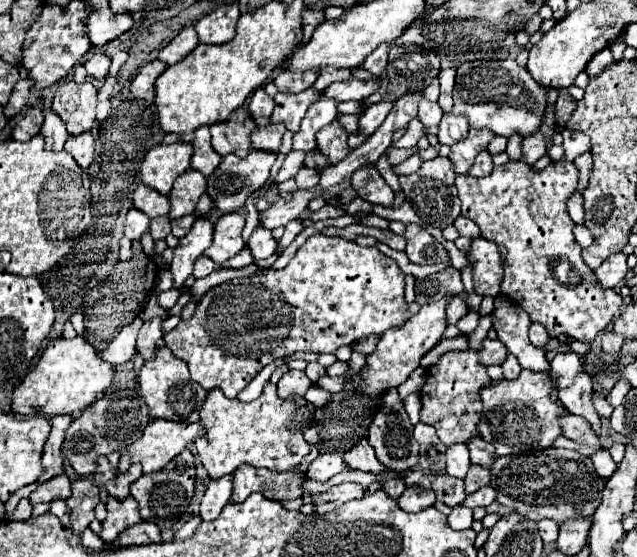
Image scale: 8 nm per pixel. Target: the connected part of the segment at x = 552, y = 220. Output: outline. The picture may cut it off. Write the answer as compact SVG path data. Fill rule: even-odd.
M509 160L503 166L493 166L485 178L457 174L455 186L459 190L461 214L481 228L483 238L507 250L501 284L503 294L519 304L531 322L543 324L553 338L567 334L581 342L593 342L619 310L621 296L615 290L599 288L573 236L575 222L567 212L567 200L577 188L577 168L573 162L551 162L539 172L525 162ZM519 272L525 274L519 276ZM571 274L575 278L579 276L577 284L559 280L559 276Z

